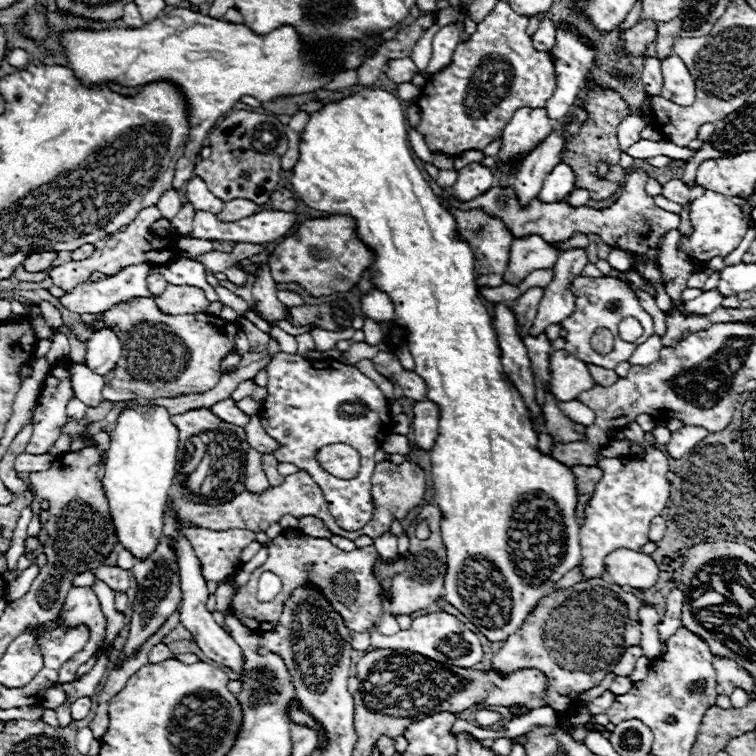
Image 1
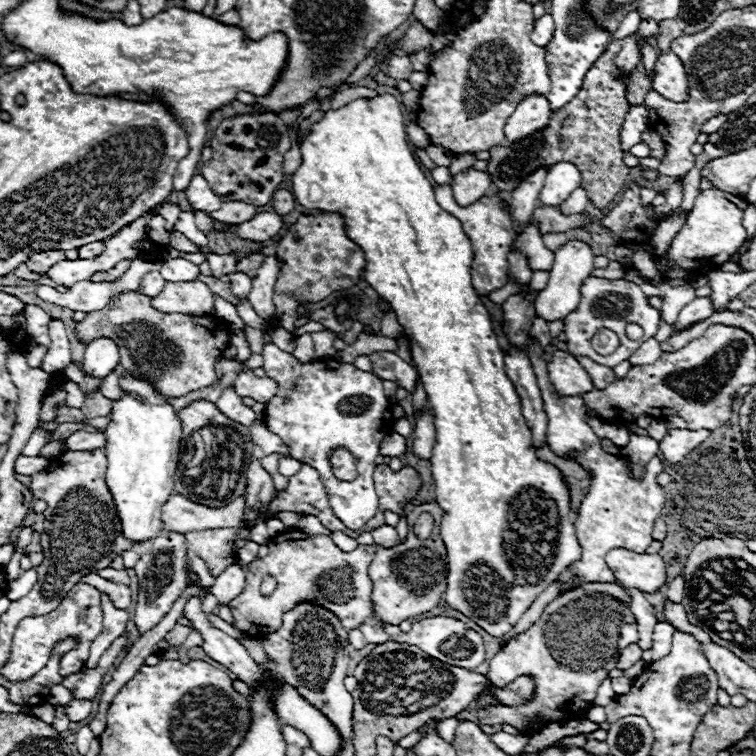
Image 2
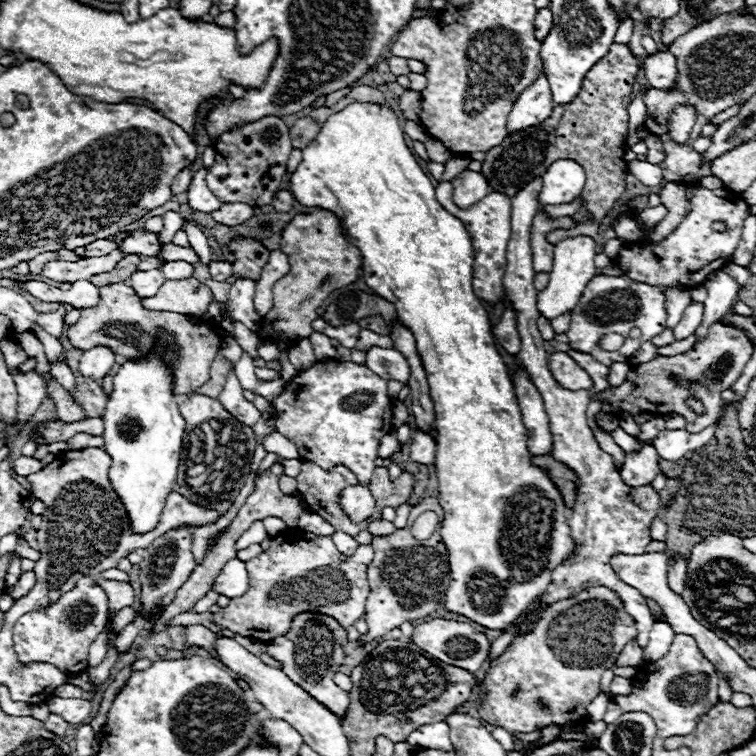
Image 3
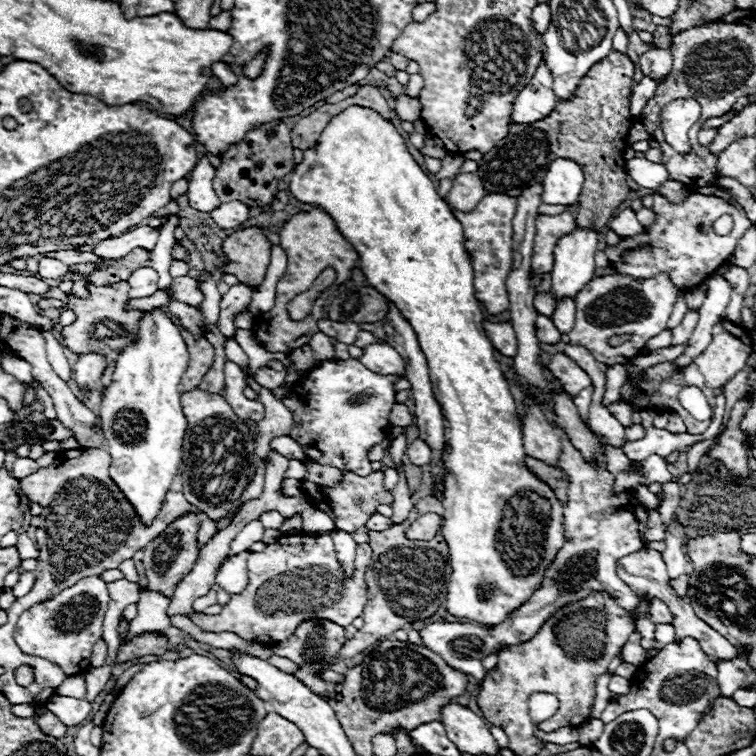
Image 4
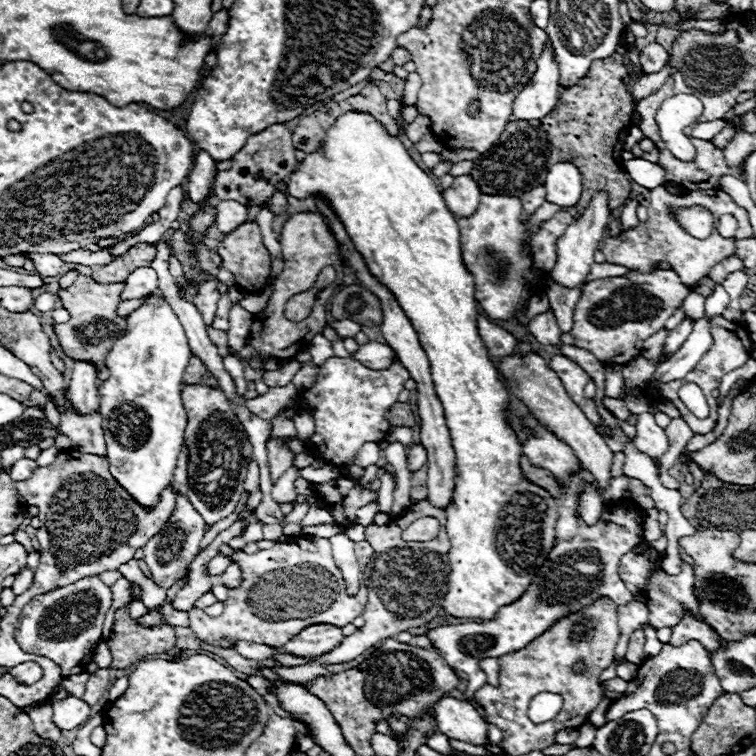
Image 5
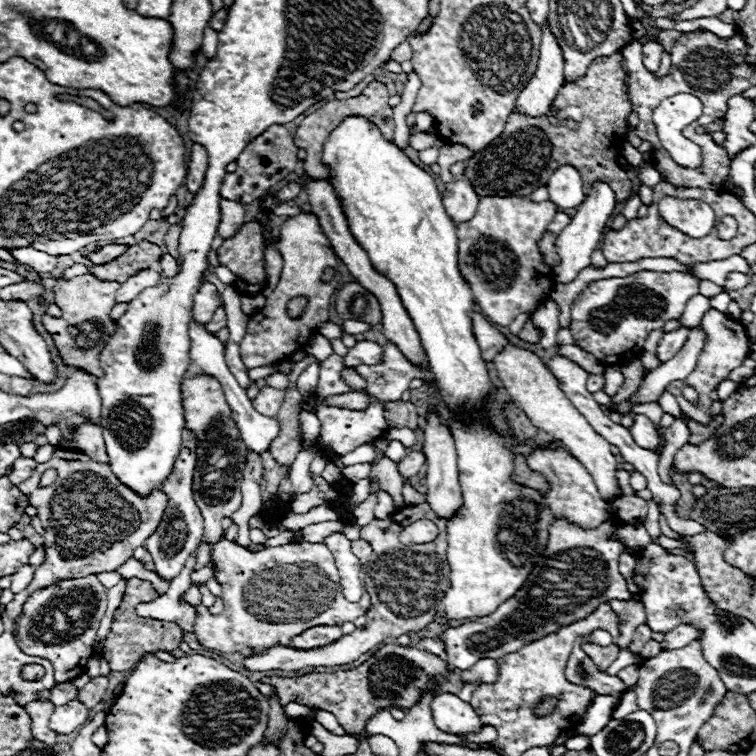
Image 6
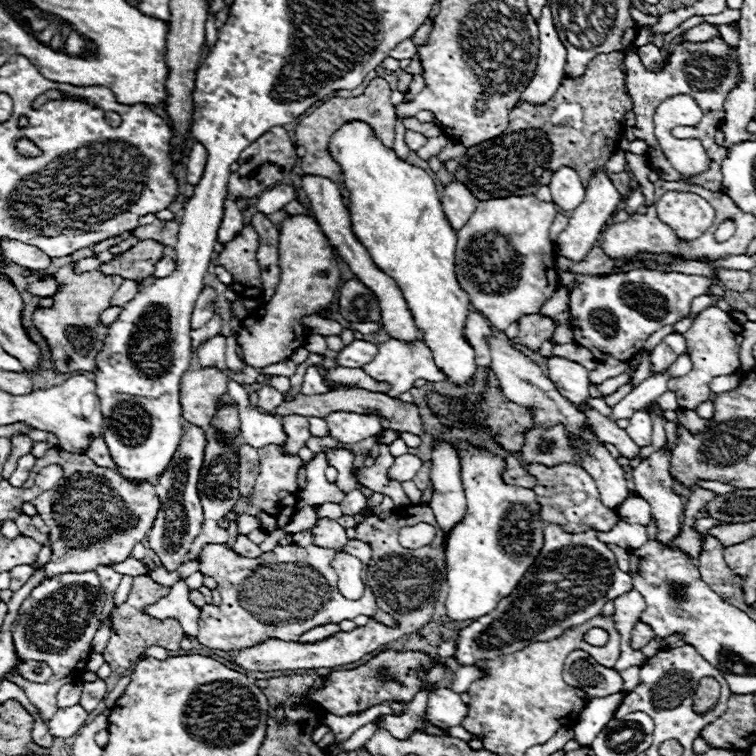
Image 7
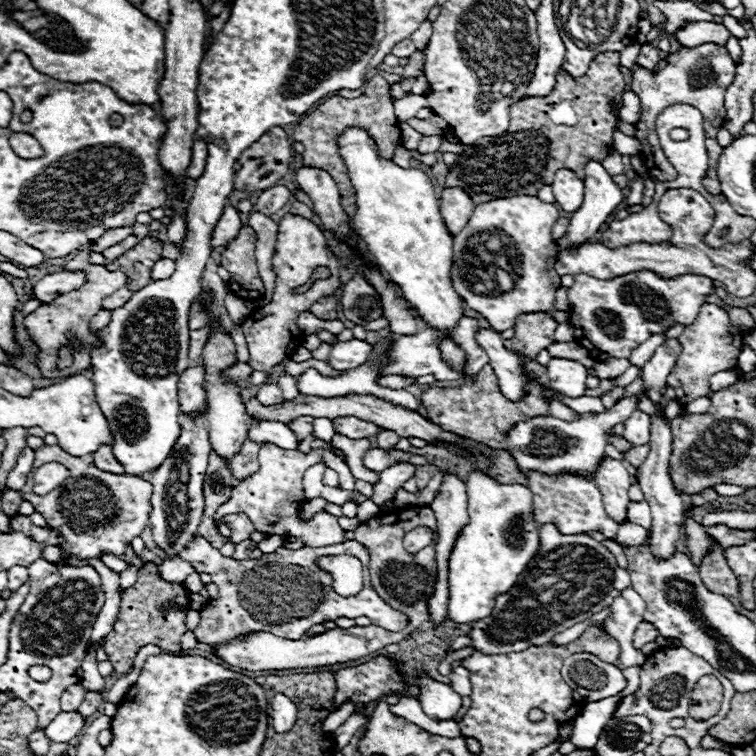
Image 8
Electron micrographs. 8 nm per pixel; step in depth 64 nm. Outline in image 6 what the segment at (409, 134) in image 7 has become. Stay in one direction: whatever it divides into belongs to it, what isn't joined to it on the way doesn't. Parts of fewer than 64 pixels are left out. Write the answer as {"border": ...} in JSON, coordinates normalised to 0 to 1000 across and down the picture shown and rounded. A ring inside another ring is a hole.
{"border":[[[550,177],[550,180],[542,180],[542,183],[540,183],[540,190],[542,190],[548,198],[571,196],[577,188],[579,188],[579,183],[571,180],[571,177]]]}

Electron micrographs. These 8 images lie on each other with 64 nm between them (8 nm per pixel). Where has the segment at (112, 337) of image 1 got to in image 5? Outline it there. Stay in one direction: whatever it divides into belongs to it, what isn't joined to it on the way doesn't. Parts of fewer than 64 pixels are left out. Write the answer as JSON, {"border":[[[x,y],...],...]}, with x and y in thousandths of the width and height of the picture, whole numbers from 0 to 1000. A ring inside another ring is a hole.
{"border":[[[106,476],[98,484],[95,503],[90,511],[90,529],[95,537],[108,545],[127,545],[130,542],[130,492],[122,479]]]}

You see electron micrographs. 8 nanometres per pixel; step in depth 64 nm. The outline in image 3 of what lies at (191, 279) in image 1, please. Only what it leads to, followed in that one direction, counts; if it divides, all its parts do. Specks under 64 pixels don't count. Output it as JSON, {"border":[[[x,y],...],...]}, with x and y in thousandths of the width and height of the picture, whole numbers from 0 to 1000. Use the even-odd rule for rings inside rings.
{"border":[[[222,347],[220,352],[214,352],[214,362],[220,370],[243,370],[251,368],[254,360],[257,354],[249,347]],[[310,426],[310,447],[315,450],[315,455],[333,471],[339,474],[341,471],[341,447],[339,442],[333,442],[333,437],[328,437],[320,426]]]}

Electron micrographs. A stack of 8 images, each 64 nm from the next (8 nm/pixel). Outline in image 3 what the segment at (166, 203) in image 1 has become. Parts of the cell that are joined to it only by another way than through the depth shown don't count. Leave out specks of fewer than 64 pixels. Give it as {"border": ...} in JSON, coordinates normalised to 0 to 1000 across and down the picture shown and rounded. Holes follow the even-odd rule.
{"border":[[[230,278],[220,280],[214,288],[217,288],[217,304],[212,307],[212,323],[222,323],[222,320],[228,320],[230,307],[235,307],[241,302],[241,291],[243,288]]]}

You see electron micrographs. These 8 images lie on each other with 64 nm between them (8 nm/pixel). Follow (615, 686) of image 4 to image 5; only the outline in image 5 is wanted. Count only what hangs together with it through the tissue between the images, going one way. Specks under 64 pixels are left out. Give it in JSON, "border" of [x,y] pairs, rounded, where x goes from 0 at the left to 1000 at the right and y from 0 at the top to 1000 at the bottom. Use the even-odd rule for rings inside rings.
{"border":[[[810,897],[810,899],[799,902],[799,907],[796,907],[796,913],[799,913],[804,921],[820,921],[820,918],[828,915],[828,910],[831,910],[831,902],[823,899],[823,897]]]}

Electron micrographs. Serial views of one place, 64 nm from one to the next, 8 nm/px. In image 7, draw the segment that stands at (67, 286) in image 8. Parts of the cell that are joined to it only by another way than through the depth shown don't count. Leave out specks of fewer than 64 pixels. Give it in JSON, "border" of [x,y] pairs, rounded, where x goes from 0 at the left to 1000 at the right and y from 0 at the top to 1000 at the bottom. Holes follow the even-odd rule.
{"border":[[[71,368],[69,370],[61,370],[61,373],[58,370],[50,370],[50,373],[37,376],[34,381],[45,392],[63,392],[63,389],[71,389],[74,386],[74,370]]]}

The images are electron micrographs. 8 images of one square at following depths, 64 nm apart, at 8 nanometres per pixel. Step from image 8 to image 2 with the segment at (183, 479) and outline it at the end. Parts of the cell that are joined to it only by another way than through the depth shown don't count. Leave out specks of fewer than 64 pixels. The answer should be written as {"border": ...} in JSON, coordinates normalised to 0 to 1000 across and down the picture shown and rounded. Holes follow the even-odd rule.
{"border":[[[220,704],[209,709],[196,730],[188,733],[188,738],[180,743],[177,754],[185,767],[185,780],[183,780],[183,796],[180,796],[180,810],[177,810],[177,828],[185,839],[201,833],[228,804],[228,799],[238,791],[246,775],[246,743],[249,743],[249,722],[246,712],[238,704]]]}

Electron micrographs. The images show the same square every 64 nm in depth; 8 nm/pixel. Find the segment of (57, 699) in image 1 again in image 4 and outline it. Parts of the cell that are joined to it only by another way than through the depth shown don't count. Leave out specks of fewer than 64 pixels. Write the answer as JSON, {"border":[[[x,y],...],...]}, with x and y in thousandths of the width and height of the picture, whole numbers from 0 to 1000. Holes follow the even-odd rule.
{"border":[[[103,892],[103,894],[90,894],[82,907],[74,913],[74,918],[79,921],[95,921],[95,923],[111,923],[114,918],[114,902],[111,902],[111,894]]]}

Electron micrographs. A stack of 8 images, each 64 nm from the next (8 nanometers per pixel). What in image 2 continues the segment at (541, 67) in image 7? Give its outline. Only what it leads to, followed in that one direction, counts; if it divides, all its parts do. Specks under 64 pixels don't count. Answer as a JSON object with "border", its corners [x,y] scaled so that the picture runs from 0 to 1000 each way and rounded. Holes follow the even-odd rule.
{"border":[[[698,127],[693,130],[693,135],[688,135],[688,140],[683,140],[683,146],[677,148],[677,153],[672,156],[669,167],[667,167],[667,177],[669,185],[675,190],[693,185],[696,180],[717,172],[725,167],[728,161],[728,140],[725,132],[720,127]]]}

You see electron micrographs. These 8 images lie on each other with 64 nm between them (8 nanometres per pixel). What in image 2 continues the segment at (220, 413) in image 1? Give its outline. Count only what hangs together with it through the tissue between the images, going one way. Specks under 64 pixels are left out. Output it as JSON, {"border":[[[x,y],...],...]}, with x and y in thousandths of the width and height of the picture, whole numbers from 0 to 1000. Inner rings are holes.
{"border":[[[302,513],[291,529],[286,532],[286,540],[304,556],[315,558],[315,561],[323,561],[323,563],[331,563],[336,556],[339,556],[339,548],[333,540],[325,540],[317,529],[317,524],[312,524],[310,513]]]}

